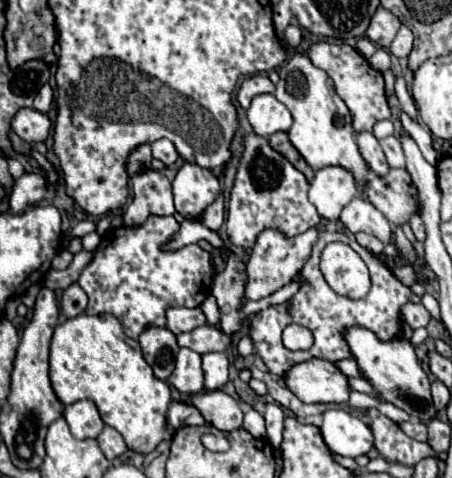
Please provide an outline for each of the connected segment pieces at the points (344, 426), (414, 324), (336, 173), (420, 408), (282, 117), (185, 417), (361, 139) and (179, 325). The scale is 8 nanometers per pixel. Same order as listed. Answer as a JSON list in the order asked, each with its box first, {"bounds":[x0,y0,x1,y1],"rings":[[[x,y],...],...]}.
[{"bounds":[320,410,374,458],"rings":[[[328,410],[320,430],[326,446],[340,456],[356,458],[368,454],[374,446],[370,426],[346,410]]]},{"bounds":[400,304,430,328],"rings":[[[404,304],[400,308],[400,318],[410,326],[410,328],[422,328],[422,326],[428,326],[430,322],[430,312],[422,306],[422,304]]]},{"bounds":[308,166,358,220],"rings":[[[326,166],[316,172],[308,198],[322,218],[338,220],[342,208],[358,194],[352,172],[342,166]]]},{"bounds":[344,326,436,422],"rings":[[[362,326],[346,328],[344,340],[348,342],[350,354],[354,356],[362,378],[372,384],[376,398],[390,402],[396,408],[402,408],[404,412],[418,418],[420,422],[436,416],[432,396],[430,396],[428,374],[422,370],[422,366],[414,354],[414,348],[408,340],[402,340],[402,338],[380,340],[372,330],[362,328]]]},{"bounds":[248,94,292,136],"rings":[[[258,94],[248,108],[248,122],[260,136],[286,132],[292,126],[290,110],[274,98],[274,94]]]},{"bounds":[166,400,206,428],"rings":[[[176,400],[170,404],[168,408],[168,414],[166,414],[166,422],[170,428],[182,428],[186,424],[190,426],[199,426],[206,423],[203,416],[200,416],[200,412],[196,412],[196,408],[184,404],[182,400]]]},{"bounds":[356,132,390,176],"rings":[[[360,132],[360,134],[356,134],[356,144],[358,144],[358,150],[360,150],[366,166],[368,166],[376,176],[386,176],[390,168],[388,168],[386,156],[384,156],[378,140],[374,138],[374,134],[370,134],[370,132]]]},{"bounds":[166,308,206,336],"rings":[[[170,308],[166,312],[166,318],[166,328],[176,336],[206,324],[206,316],[200,308]]]}]

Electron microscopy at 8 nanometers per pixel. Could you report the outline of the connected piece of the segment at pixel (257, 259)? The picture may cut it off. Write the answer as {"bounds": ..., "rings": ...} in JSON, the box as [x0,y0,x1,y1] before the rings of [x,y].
{"bounds":[246,228,318,300],"rings":[[[310,228],[300,236],[294,238],[286,238],[280,236],[280,232],[276,230],[264,230],[258,240],[254,250],[250,252],[248,264],[246,264],[246,274],[248,274],[248,284],[246,284],[246,298],[248,300],[260,300],[270,296],[272,292],[280,290],[282,286],[286,286],[288,282],[292,282],[292,278],[296,274],[300,274],[302,266],[306,264],[306,260],[312,254],[312,246],[318,240],[318,230]]]}

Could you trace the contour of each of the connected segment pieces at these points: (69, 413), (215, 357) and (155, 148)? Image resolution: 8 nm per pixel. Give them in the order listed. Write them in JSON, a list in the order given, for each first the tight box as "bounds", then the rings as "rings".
[{"bounds":[64,400,104,440],"rings":[[[78,400],[74,404],[68,404],[64,410],[64,418],[78,440],[96,438],[104,428],[104,422],[92,400]]]},{"bounds":[202,352,228,390],"rings":[[[210,352],[202,356],[202,370],[204,370],[204,388],[206,390],[220,390],[228,382],[228,358],[224,352]]]},{"bounds":[152,138,178,166],"rings":[[[160,138],[152,144],[152,156],[162,160],[166,166],[172,166],[176,160],[178,160],[178,152],[174,148],[174,144],[166,138]]]}]

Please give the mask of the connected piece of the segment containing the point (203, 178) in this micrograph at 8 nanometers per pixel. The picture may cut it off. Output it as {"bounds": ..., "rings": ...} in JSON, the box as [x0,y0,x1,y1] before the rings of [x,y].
{"bounds":[172,162,222,220],"rings":[[[184,162],[176,178],[172,180],[176,212],[186,220],[200,218],[206,206],[212,204],[220,196],[220,192],[222,188],[218,178],[198,164]]]}

